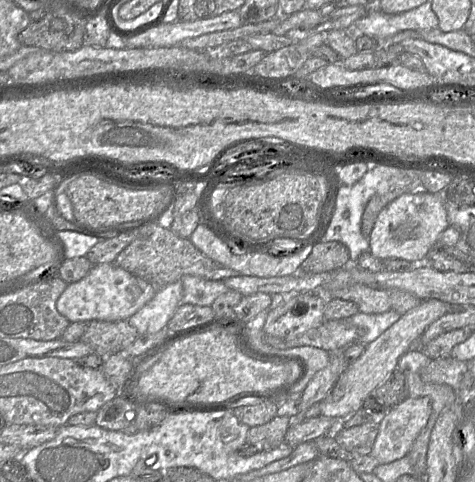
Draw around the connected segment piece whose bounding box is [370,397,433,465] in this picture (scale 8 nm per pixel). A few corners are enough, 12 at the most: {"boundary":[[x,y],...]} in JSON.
{"boundary":[[408,397],[379,423],[370,455],[405,457],[427,425],[429,397]]}

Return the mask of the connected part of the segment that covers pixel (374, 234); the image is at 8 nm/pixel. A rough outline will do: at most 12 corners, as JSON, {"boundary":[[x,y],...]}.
{"boundary":[[406,192],[369,236],[380,259],[423,264],[449,227],[442,193]]}

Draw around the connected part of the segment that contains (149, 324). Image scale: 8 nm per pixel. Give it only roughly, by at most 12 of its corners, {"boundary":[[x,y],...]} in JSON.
{"boundary":[[181,280],[158,287],[128,320],[138,335],[167,327],[181,305]]}

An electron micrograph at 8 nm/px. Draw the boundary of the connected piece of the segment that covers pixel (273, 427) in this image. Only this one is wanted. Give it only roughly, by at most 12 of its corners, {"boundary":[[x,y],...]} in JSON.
{"boundary":[[289,417],[251,427],[239,455],[249,457],[284,443]]}

